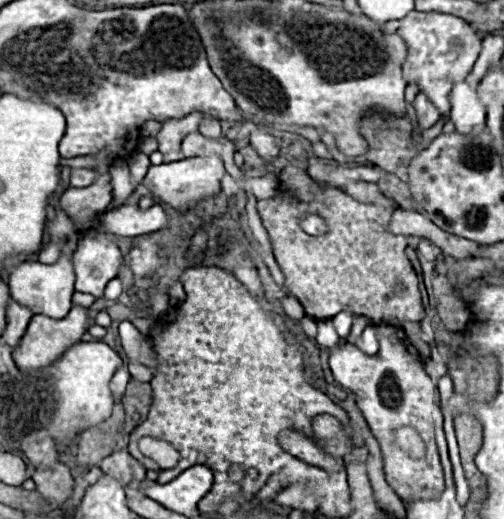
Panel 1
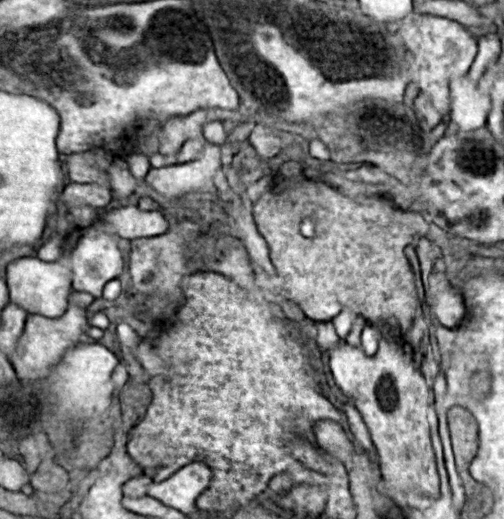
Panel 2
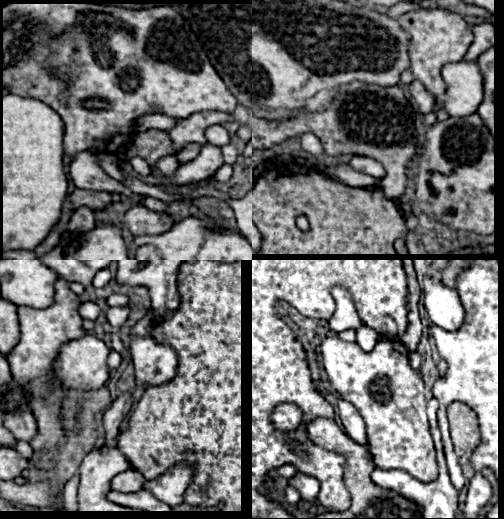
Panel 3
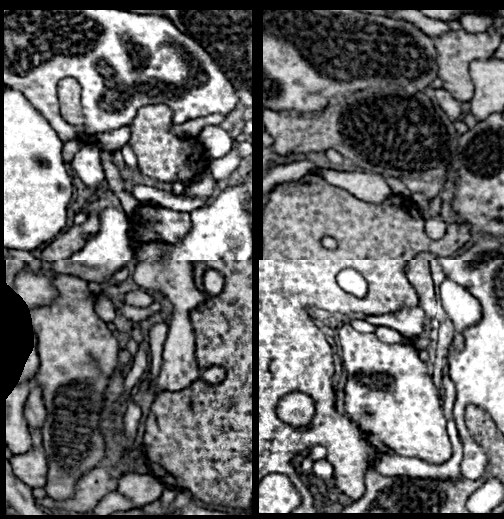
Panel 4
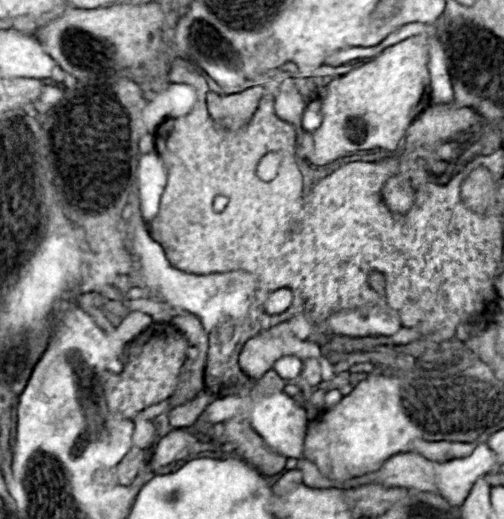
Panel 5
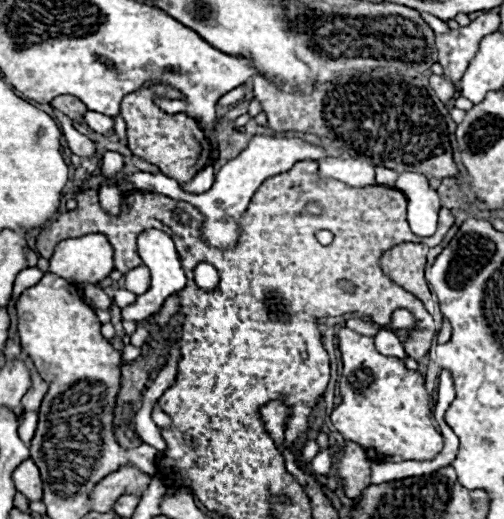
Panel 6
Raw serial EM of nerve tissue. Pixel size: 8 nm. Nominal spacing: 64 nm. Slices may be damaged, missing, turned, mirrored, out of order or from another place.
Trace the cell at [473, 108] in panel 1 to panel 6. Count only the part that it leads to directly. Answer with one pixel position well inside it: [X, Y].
[497, 56]

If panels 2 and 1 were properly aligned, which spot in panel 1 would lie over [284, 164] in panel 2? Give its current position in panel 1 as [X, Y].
[287, 163]

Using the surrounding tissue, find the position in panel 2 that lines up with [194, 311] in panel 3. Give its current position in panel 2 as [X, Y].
[206, 323]

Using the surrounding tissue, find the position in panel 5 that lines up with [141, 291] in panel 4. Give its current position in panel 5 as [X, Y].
[304, 367]

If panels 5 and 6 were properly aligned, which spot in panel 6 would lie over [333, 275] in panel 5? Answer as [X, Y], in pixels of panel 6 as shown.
[221, 338]

